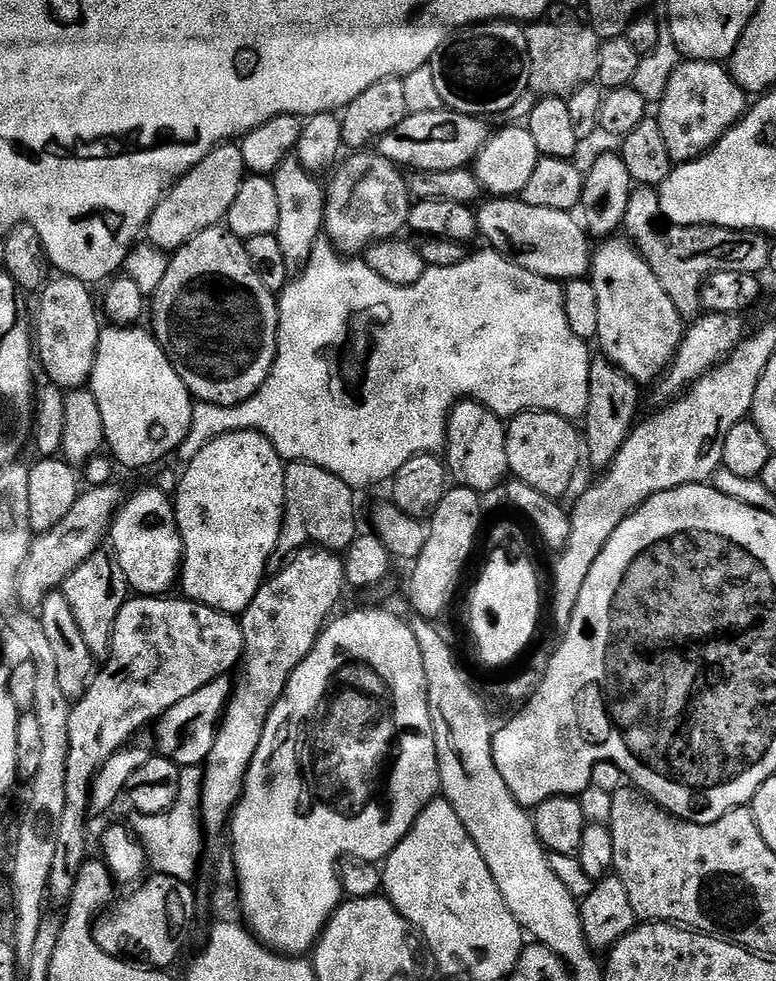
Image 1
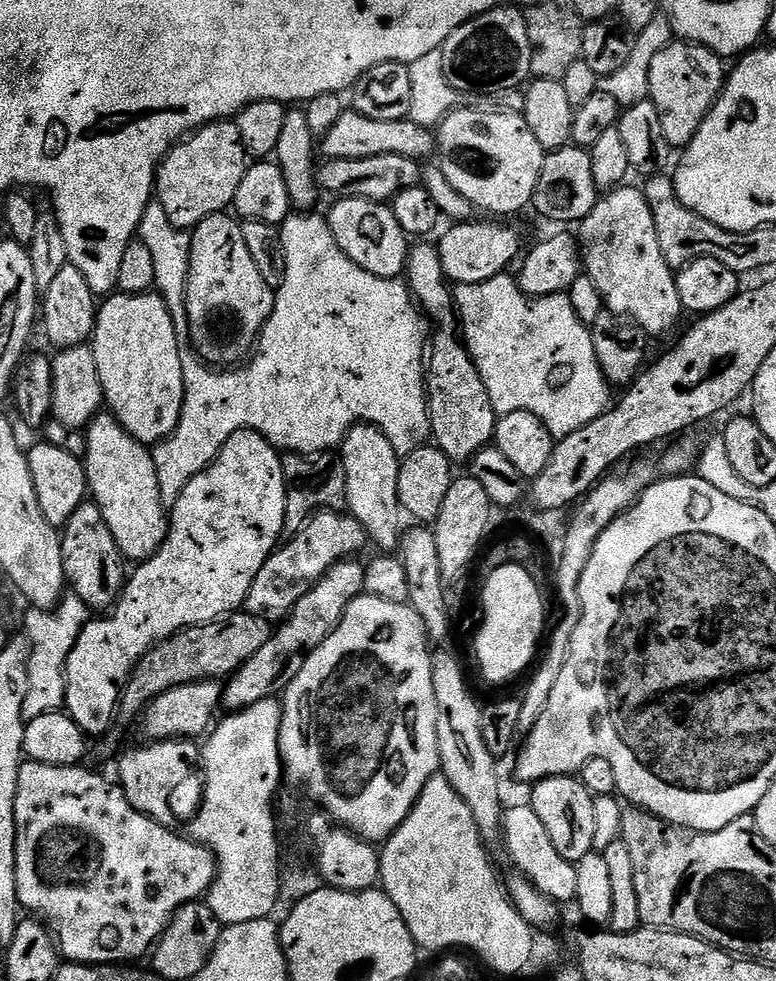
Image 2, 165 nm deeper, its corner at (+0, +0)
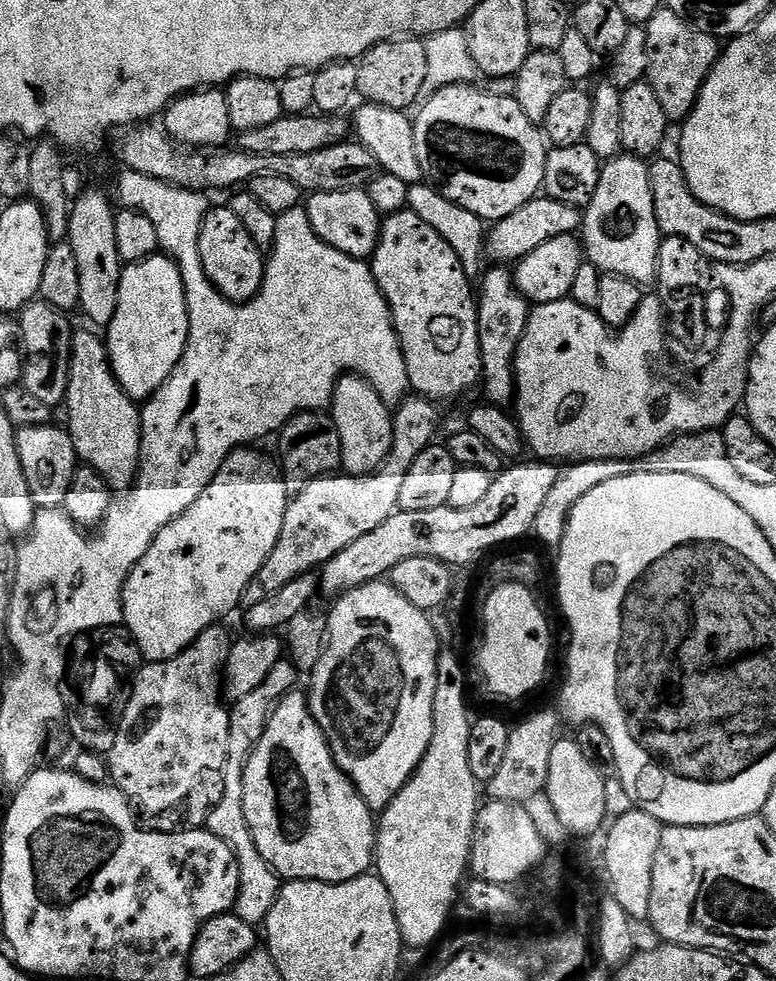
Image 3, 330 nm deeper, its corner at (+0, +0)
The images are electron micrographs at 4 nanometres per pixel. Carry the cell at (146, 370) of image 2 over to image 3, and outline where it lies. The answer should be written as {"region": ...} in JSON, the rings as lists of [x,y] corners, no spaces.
{"region":[[[163,254],[146,258],[137,264],[127,265],[120,273],[118,286],[118,310],[114,318],[106,325],[106,347],[108,361],[112,363],[112,372],[122,390],[137,402],[147,402],[152,395],[170,378],[178,366],[188,341],[188,311],[186,294],[182,286],[182,274],[176,261]]]}

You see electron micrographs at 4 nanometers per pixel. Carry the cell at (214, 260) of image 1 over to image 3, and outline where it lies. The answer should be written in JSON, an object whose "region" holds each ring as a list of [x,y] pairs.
{"region":[[[231,206],[213,207],[206,214],[200,231],[200,257],[206,278],[210,278],[213,286],[228,300],[246,304],[260,292],[266,271],[265,253],[250,238],[250,234],[246,234],[246,226],[242,226]]]}

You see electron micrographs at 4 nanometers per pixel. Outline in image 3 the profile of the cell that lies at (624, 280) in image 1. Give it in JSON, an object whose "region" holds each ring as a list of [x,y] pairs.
{"region":[[[621,154],[600,169],[598,190],[582,212],[583,255],[601,274],[621,276],[638,285],[655,281],[662,233],[654,214],[648,164],[641,157]]]}

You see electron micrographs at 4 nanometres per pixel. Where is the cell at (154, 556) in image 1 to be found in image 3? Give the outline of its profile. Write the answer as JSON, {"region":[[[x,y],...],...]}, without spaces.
{"region":[[[76,330],[72,333],[67,408],[66,431],[74,442],[77,457],[87,467],[102,474],[113,493],[127,493],[136,483],[136,474],[140,471],[141,409],[116,381],[105,341],[92,332]]]}

